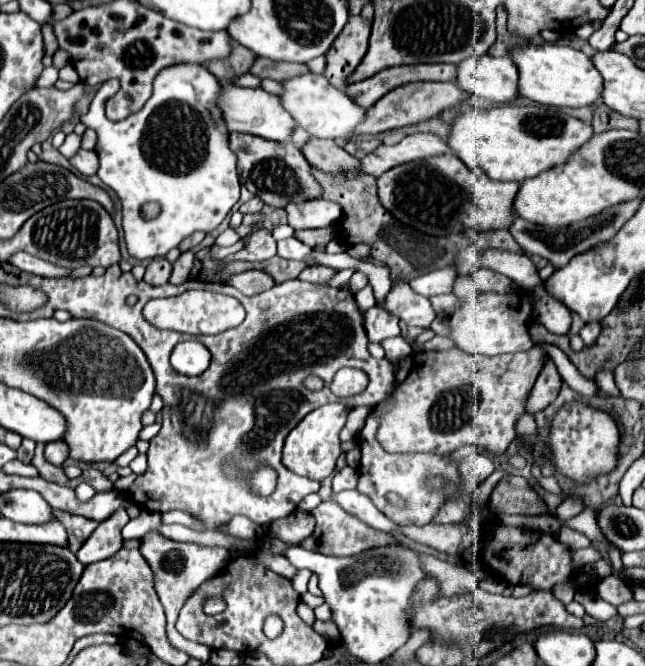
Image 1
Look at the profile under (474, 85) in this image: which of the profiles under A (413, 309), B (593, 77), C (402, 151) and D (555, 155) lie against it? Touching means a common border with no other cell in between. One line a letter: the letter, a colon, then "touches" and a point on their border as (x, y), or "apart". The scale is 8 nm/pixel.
A: apart
B: touches (518, 74)
C: apart
D: touches (500, 104)

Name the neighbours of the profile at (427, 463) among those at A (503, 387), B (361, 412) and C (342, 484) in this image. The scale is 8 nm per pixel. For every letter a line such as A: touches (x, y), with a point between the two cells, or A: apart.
A: touches (402, 452)
B: touches (364, 423)
C: touches (358, 479)

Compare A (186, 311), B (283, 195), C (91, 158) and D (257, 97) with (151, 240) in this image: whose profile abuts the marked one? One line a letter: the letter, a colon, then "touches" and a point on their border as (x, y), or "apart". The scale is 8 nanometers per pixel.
A: apart
B: touches (236, 158)
C: touches (98, 161)
D: touches (222, 110)

